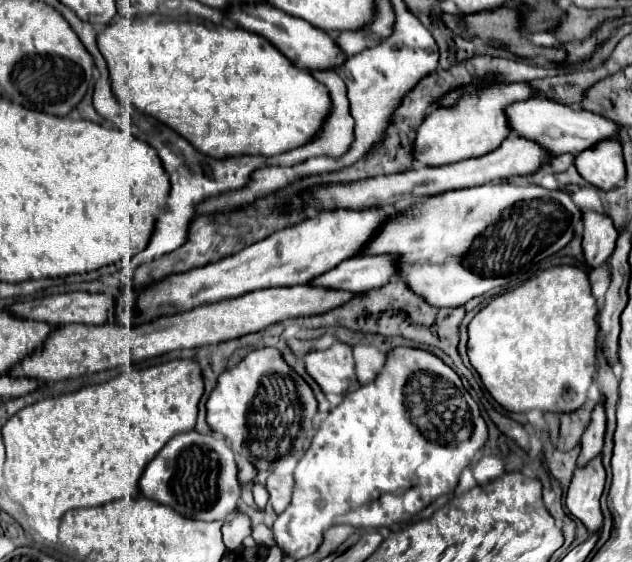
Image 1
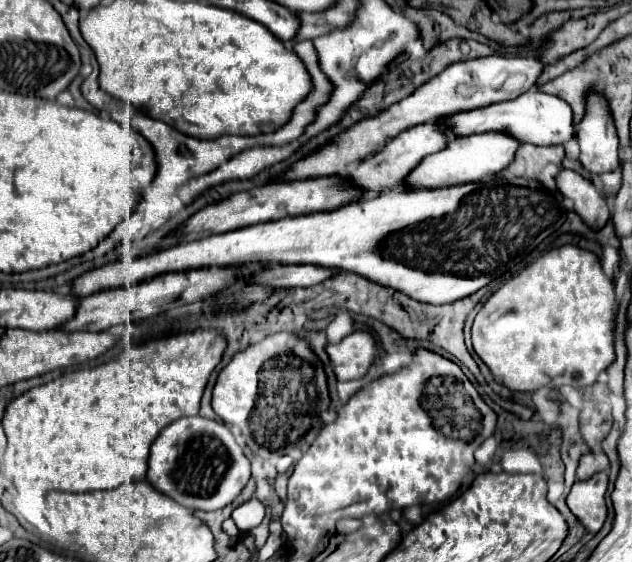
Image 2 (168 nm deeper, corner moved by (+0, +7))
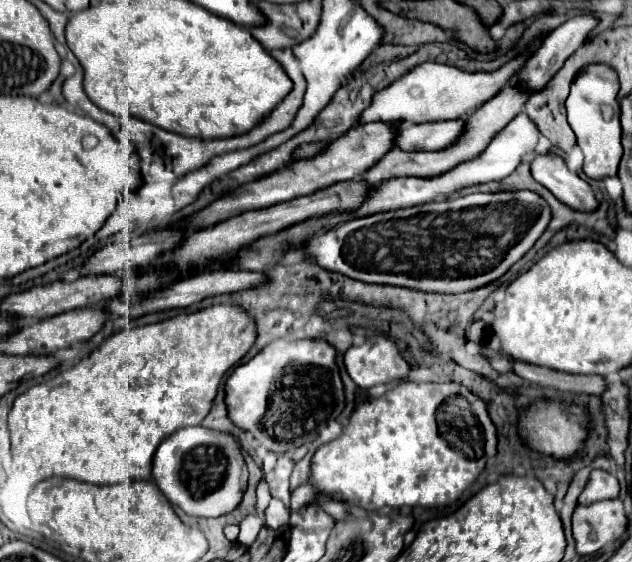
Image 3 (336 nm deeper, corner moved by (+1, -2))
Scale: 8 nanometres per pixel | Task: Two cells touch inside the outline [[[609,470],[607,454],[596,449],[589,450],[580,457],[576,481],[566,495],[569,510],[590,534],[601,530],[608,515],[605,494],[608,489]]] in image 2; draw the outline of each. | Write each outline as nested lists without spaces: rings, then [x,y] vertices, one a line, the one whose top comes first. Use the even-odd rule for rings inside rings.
[[[596,449],[589,450],[579,459],[576,480],[589,479],[594,473],[599,471],[609,472],[609,470],[610,462],[607,458],[607,454],[601,453]]]
[[[599,471],[589,479],[576,480],[566,495],[569,510],[585,531],[596,534],[605,523],[608,508],[605,494],[608,489],[608,472]]]

